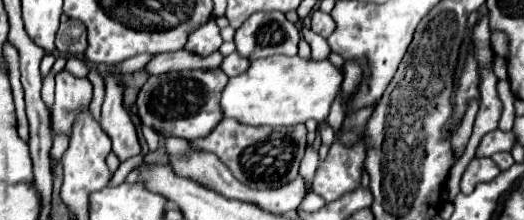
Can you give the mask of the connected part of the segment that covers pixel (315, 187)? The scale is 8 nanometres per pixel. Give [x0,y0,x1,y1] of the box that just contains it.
[311,139,365,203]

